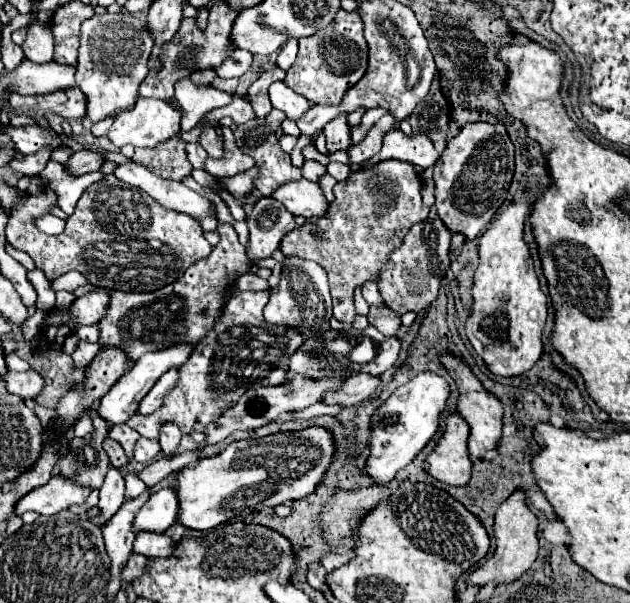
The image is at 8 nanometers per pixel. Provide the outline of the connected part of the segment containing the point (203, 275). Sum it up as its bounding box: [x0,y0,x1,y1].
[99,223,249,361]

